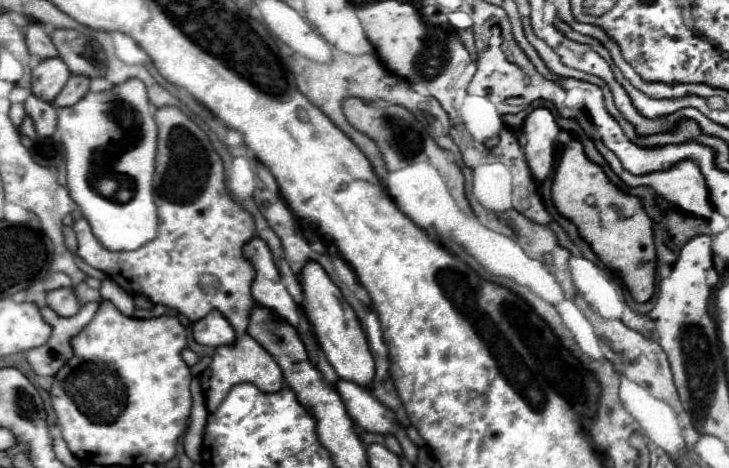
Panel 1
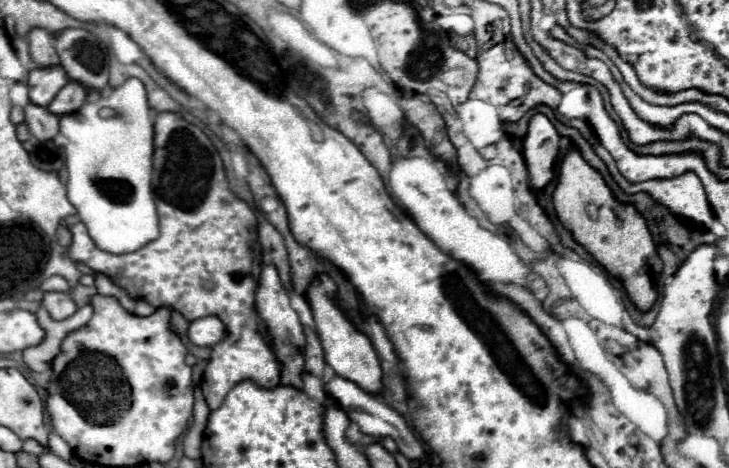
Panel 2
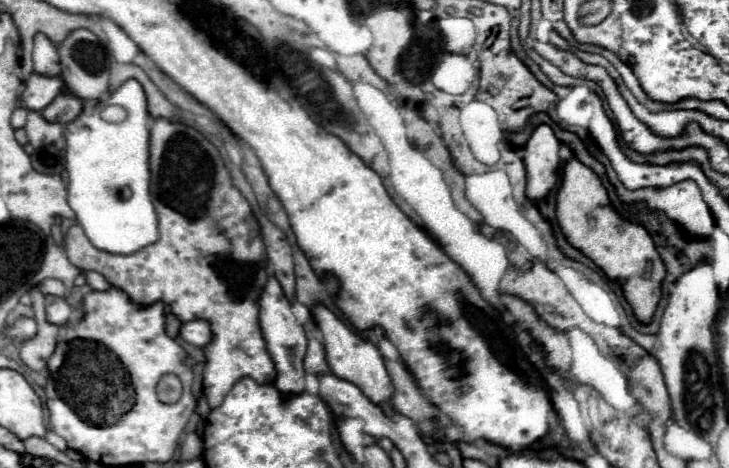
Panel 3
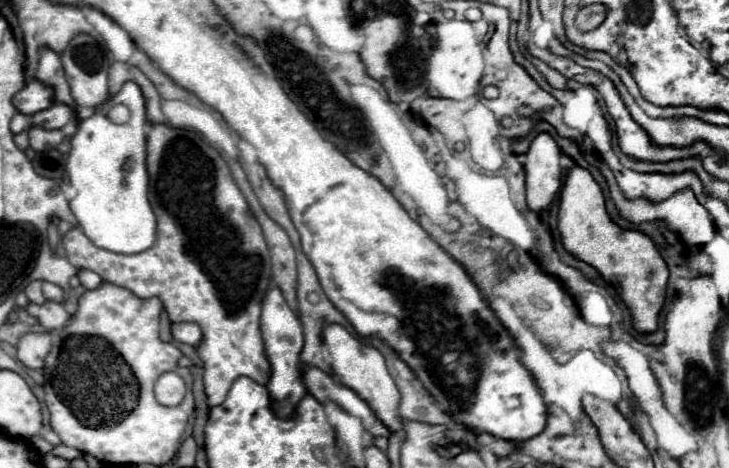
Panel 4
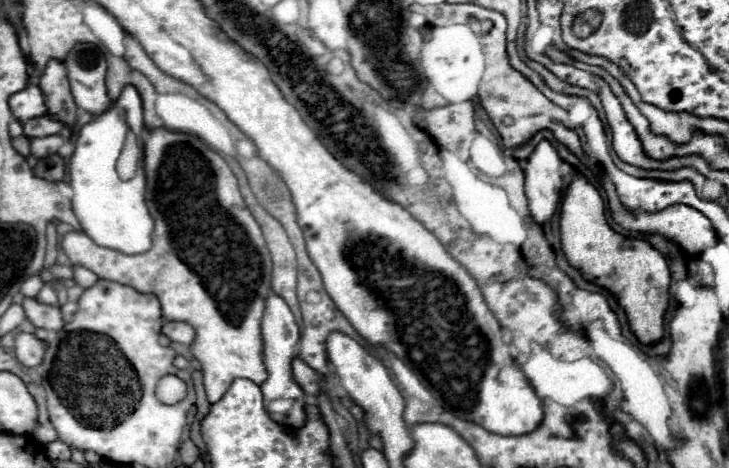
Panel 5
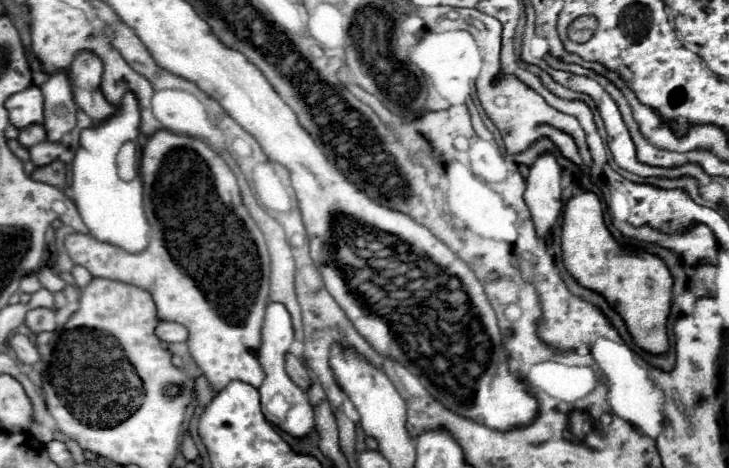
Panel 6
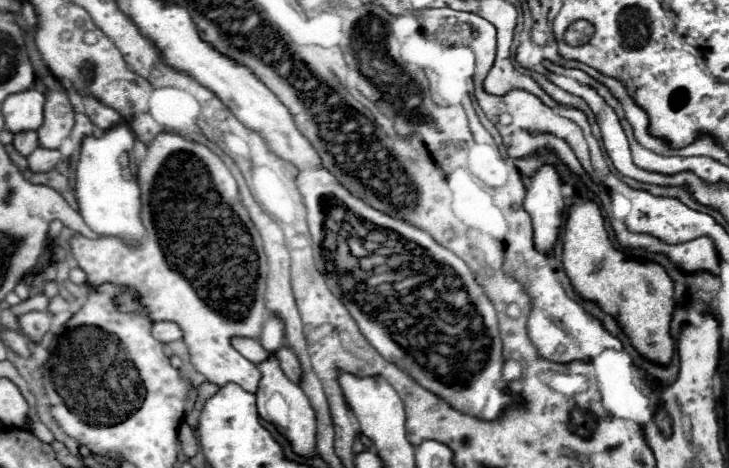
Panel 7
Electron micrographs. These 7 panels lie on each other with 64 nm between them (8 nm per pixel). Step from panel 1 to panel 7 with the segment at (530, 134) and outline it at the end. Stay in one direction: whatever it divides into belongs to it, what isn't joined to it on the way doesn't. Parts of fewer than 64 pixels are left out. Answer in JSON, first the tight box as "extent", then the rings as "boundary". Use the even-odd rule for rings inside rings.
{"extent":[524,164,564,252],"boundary":[[[552,164],[540,166],[530,176],[524,208],[532,218],[534,244],[540,252],[550,252],[554,248],[560,226],[564,224],[564,198],[560,184],[558,170]]]}

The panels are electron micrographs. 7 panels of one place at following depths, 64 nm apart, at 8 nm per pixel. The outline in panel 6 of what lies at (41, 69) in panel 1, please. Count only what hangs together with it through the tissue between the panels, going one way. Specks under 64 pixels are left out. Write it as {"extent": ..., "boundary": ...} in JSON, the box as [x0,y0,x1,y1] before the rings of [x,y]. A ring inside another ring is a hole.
{"extent":[6,86,44,128],"boundary":[[[30,86],[22,92],[12,94],[6,100],[6,110],[10,112],[10,122],[16,128],[26,128],[30,124],[40,124],[44,120],[42,92],[38,86]]]}

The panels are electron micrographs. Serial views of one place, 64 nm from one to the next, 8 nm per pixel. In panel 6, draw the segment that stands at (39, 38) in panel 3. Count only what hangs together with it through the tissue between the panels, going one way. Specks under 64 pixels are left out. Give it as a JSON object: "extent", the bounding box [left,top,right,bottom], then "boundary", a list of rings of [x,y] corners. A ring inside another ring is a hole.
{"extent":[40,72,76,142],"boundary":[[[54,72],[40,84],[44,94],[44,126],[48,140],[60,142],[60,138],[76,126],[76,110],[72,98],[72,86],[66,72]]]}

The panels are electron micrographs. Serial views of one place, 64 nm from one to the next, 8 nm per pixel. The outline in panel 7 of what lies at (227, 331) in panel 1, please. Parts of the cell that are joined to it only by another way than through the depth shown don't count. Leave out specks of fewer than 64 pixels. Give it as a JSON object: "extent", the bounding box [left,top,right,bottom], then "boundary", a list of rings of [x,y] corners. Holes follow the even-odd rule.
{"extent":[152,322,182,342],"boundary":[[[154,322],[152,336],[160,342],[174,342],[182,338],[182,330],[174,322]]]}

